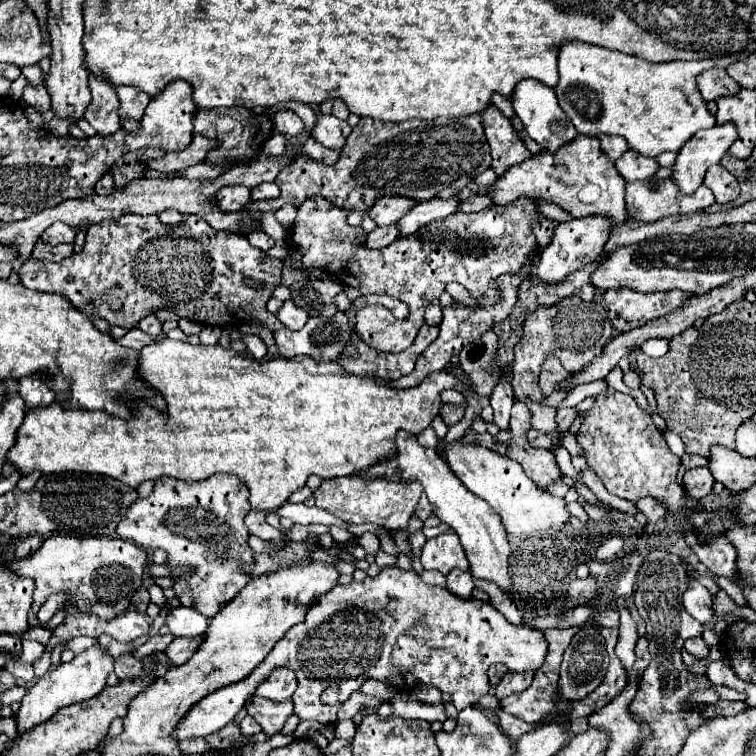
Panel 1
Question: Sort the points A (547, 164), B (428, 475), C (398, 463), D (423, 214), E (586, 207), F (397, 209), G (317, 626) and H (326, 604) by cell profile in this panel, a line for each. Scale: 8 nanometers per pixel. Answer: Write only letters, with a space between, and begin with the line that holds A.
A E
B C
D
F
G H

